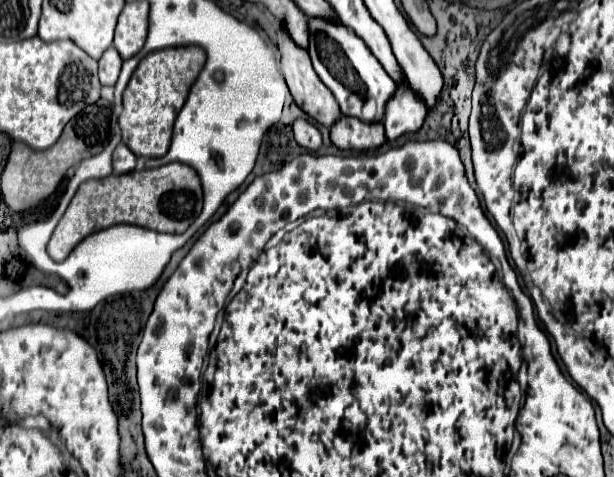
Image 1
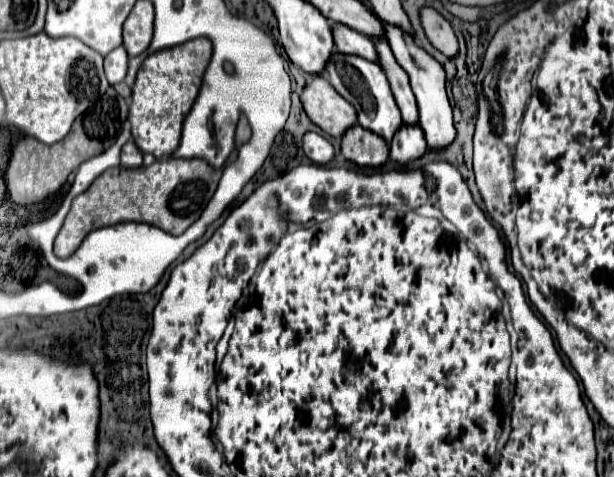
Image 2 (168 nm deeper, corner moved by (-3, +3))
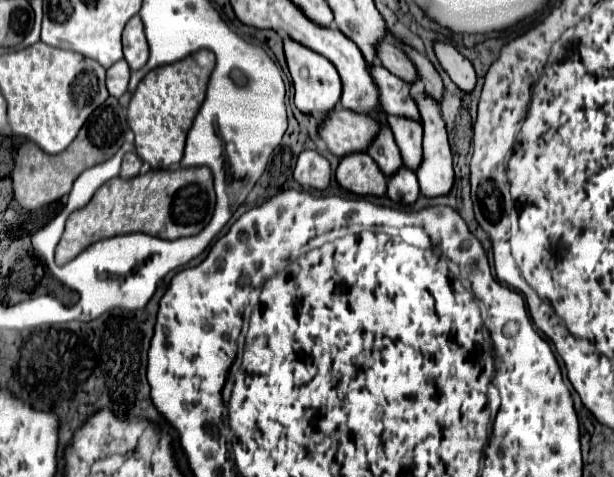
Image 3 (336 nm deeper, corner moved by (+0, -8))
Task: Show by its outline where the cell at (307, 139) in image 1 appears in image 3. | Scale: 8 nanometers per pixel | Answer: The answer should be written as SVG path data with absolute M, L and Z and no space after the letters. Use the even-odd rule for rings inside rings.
M303 150L297 158L293 176L301 186L311 186L311 188L323 190L329 186L329 180L331 180L331 164L319 152Z

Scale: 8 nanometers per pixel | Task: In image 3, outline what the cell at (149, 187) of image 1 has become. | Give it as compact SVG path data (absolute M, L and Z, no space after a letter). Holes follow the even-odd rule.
M177 168L177 170L151 170L145 176L129 180L111 178L105 182L85 208L75 210L65 226L65 232L55 250L59 266L73 260L89 244L119 234L145 232L165 240L199 234L213 216L215 190L213 174L209 168Z

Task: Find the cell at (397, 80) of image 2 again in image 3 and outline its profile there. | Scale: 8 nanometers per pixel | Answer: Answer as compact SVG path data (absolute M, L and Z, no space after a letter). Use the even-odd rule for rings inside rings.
M389 116L387 120L393 128L393 136L401 150L403 164L409 164L409 168L417 170L421 162L421 138L423 138L421 122L405 116Z

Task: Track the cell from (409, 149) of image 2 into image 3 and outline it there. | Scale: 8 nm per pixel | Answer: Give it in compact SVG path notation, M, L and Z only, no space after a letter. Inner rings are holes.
M401 166L395 174L389 176L387 180L387 196L393 202L405 202L405 204L413 204L419 196L419 182L417 182L417 174L407 168Z

